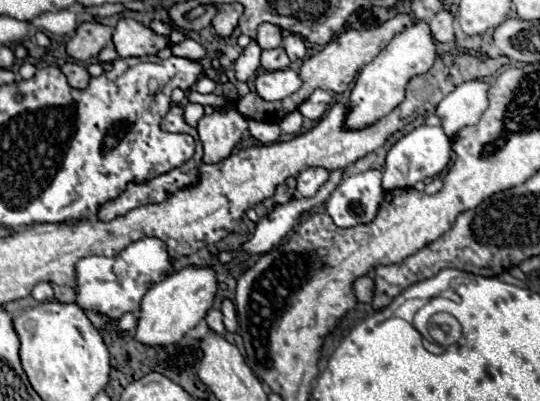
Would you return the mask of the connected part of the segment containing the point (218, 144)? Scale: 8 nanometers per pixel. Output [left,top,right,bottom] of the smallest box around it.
[196,105,248,163]

